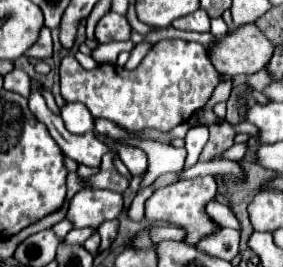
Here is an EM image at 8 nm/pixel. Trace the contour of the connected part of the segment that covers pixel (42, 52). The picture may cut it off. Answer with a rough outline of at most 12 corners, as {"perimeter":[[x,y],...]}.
{"perimeter":[[42,28],[38,42],[26,52],[32,58],[52,56],[50,28]]}

